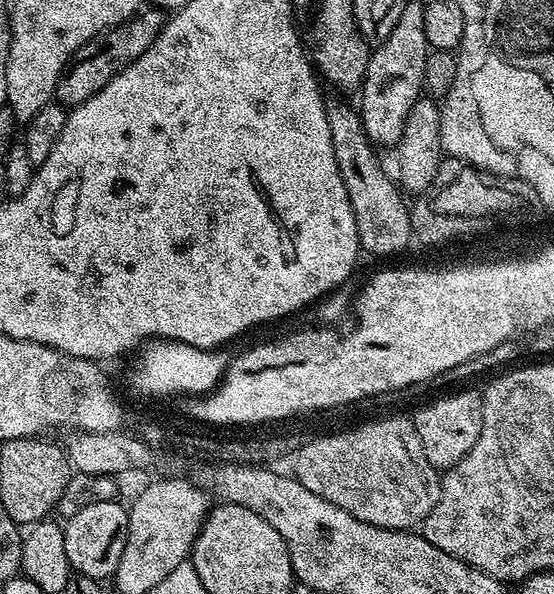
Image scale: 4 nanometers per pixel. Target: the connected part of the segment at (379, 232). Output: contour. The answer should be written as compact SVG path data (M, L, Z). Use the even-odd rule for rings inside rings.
M336 158L339 171L346 184L347 194L351 198L351 208L355 223L358 224L361 249L376 256L392 256L400 253L410 242L414 233L411 211L406 206L401 189L388 176L385 165L380 159L376 166L360 166L356 174L348 174L348 158Z

